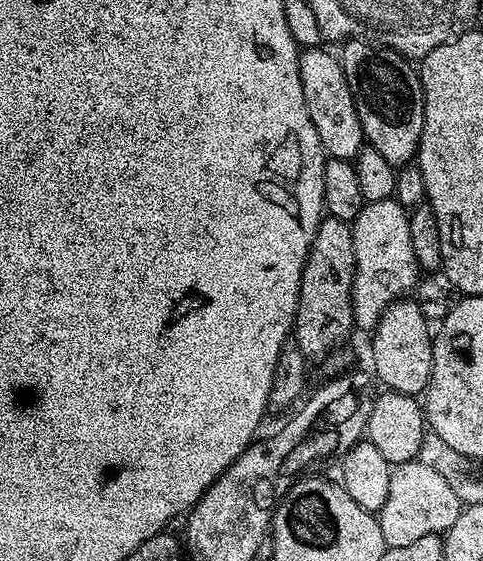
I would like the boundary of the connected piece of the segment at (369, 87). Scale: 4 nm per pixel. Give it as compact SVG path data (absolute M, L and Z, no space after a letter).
M364 37L353 38L340 47L341 67L347 76L347 84L353 89L355 108L359 112L359 122L365 133L365 141L375 148L388 162L398 168L412 163L417 157L417 145L423 132L423 84L418 67L405 55L389 46L376 45Z

